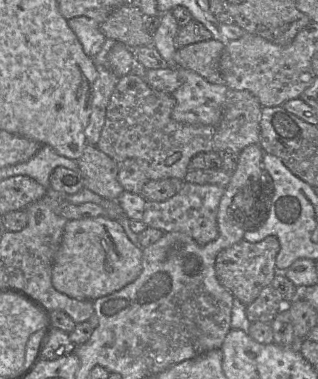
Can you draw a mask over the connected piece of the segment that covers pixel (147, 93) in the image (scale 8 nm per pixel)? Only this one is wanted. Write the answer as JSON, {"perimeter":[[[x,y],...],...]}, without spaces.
{"perimeter":[[[131,73],[121,77],[110,97],[106,110],[105,123],[101,131],[100,139],[96,144],[97,149],[118,164],[126,159],[135,160],[148,180],[167,178],[184,180],[191,159],[199,153],[214,150],[214,128],[200,124],[176,122],[172,118],[174,106],[175,100],[170,94],[153,90],[137,74]]]}

